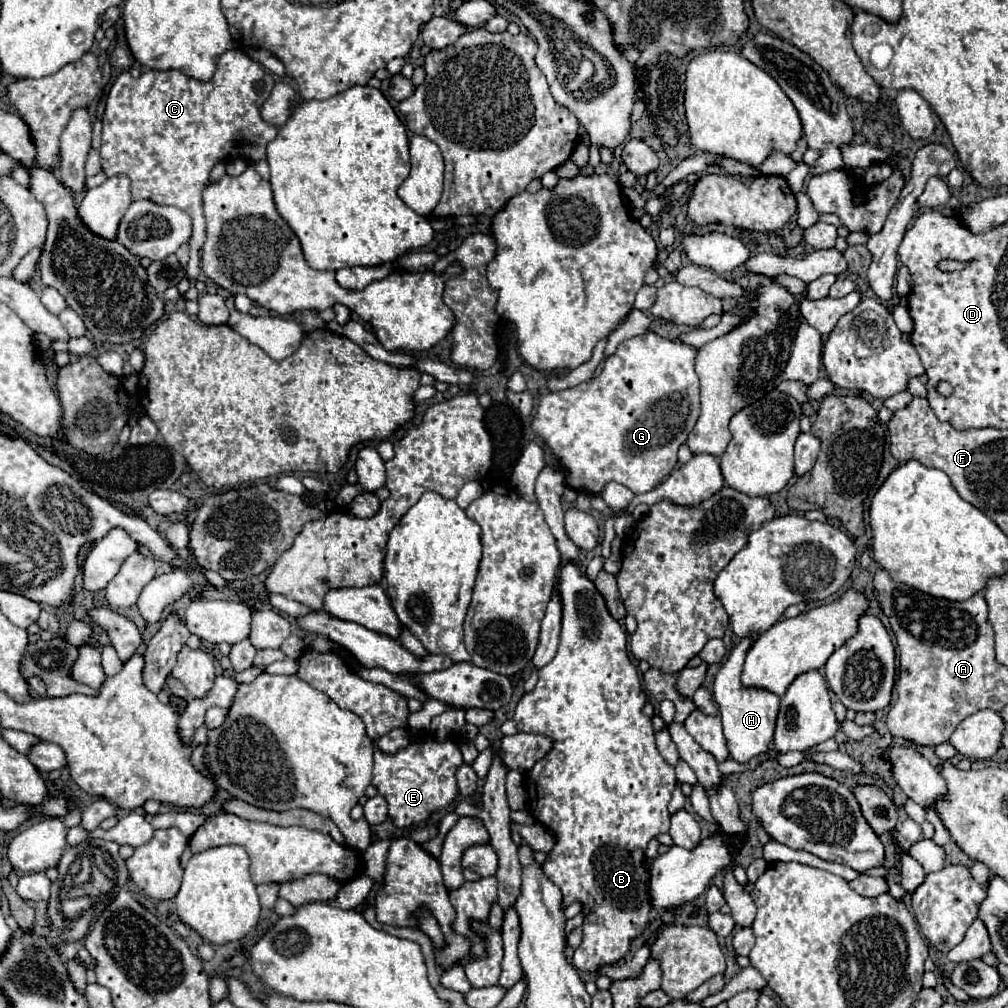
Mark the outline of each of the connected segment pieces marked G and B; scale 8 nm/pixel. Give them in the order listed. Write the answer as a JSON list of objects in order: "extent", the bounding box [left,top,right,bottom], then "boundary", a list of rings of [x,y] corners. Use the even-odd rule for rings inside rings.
[{"extent":[531,330,699,494],"boundary":[[[647,330],[619,344],[617,352],[603,364],[599,376],[567,390],[539,392],[539,406],[531,428],[543,440],[565,470],[565,484],[583,494],[601,494],[607,482],[619,482],[639,492],[661,484],[677,464],[677,448],[687,440],[699,418],[699,378],[693,370],[695,348],[661,338]]]},{"extent":[513,562,677,972],"boundary":[[[565,562],[561,566],[557,590],[559,590],[561,602],[563,602],[563,628],[561,628],[559,650],[557,650],[555,658],[551,660],[551,664],[547,664],[547,666],[543,666],[539,670],[539,680],[537,680],[535,688],[529,694],[523,694],[521,700],[517,702],[513,720],[517,724],[517,730],[543,734],[543,736],[551,738],[551,742],[553,742],[551,752],[547,752],[539,762],[535,762],[535,766],[525,776],[525,786],[527,786],[527,792],[529,792],[529,812],[531,812],[533,820],[543,824],[545,828],[549,828],[555,834],[555,840],[557,840],[555,846],[551,848],[551,852],[547,854],[545,864],[541,866],[543,874],[555,886],[559,886],[559,890],[563,894],[563,908],[567,908],[573,902],[579,902],[581,904],[581,912],[585,916],[585,922],[583,922],[583,942],[575,950],[571,962],[573,962],[573,966],[577,970],[595,972],[599,966],[615,964],[617,960],[627,956],[631,940],[641,936],[645,932],[647,924],[649,924],[649,914],[651,914],[653,906],[651,906],[651,896],[649,896],[649,868],[647,868],[647,860],[645,860],[645,848],[647,848],[647,842],[651,838],[655,838],[655,836],[659,836],[663,832],[669,832],[669,810],[667,810],[667,804],[671,800],[671,794],[673,794],[673,788],[677,784],[677,778],[675,778],[675,768],[669,766],[663,760],[663,756],[659,754],[659,750],[655,746],[655,732],[653,732],[651,720],[647,716],[643,716],[643,712],[641,712],[647,698],[645,698],[645,694],[641,690],[637,668],[631,664],[631,660],[627,656],[627,634],[625,634],[625,630],[609,614],[603,596],[595,590],[595,584],[581,572],[577,562]]]}]

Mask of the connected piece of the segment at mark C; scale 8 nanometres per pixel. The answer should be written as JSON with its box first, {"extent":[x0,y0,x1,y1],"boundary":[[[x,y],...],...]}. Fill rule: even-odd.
{"extent":[101,50,277,284],"boundary":[[[227,50],[219,62],[213,78],[209,82],[193,80],[179,70],[145,70],[139,78],[133,78],[129,72],[123,72],[111,86],[105,114],[102,118],[101,166],[107,176],[125,174],[131,180],[133,200],[151,200],[155,204],[175,206],[185,210],[193,218],[193,236],[189,242],[189,266],[187,278],[191,284],[197,282],[201,272],[199,250],[205,242],[205,216],[203,216],[203,190],[209,182],[209,172],[217,162],[229,162],[237,152],[251,150],[251,162],[265,160],[265,146],[277,134],[275,126],[269,126],[261,114],[255,114],[269,98],[275,78],[261,68],[259,62],[251,60],[239,50]]]}

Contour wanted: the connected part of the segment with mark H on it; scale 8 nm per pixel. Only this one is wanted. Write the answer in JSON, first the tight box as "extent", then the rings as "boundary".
{"extent":[713,636,779,764],"boundary":[[[753,636],[743,638],[731,652],[729,660],[723,664],[723,668],[715,676],[713,684],[713,698],[719,706],[719,716],[723,722],[723,734],[727,738],[727,748],[733,760],[747,764],[751,758],[765,754],[769,750],[769,744],[773,742],[775,732],[775,720],[779,714],[779,696],[773,692],[761,690],[761,688],[743,688],[741,684],[741,668],[745,662],[745,652],[749,650],[753,642]]]}

